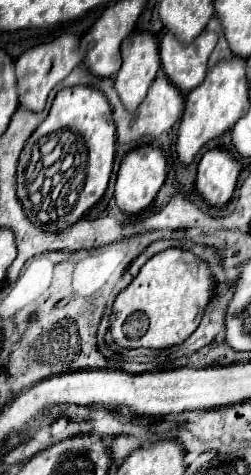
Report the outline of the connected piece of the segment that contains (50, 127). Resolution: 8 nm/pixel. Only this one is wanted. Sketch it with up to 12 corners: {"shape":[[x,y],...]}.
{"shape":[[58,91],[18,161],[18,199],[46,231],[108,187],[112,109]]}

